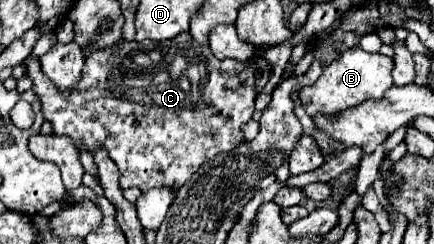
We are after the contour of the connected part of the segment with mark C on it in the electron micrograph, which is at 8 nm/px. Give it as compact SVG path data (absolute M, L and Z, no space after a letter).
M182 32L168 42L126 42L92 52L82 68L82 80L70 92L58 92L50 80L42 74L38 58L28 56L24 60L26 76L34 82L32 90L42 102L42 112L52 122L56 134L70 136L76 144L86 144L92 152L96 144L108 148L112 162L120 170L122 190L136 186L142 192L150 188L174 188L178 190L190 176L216 154L230 152L234 142L244 142L242 126L254 114L254 98L264 88L272 74L272 64L264 58L250 62L218 60L208 46L196 44L196 40Z

